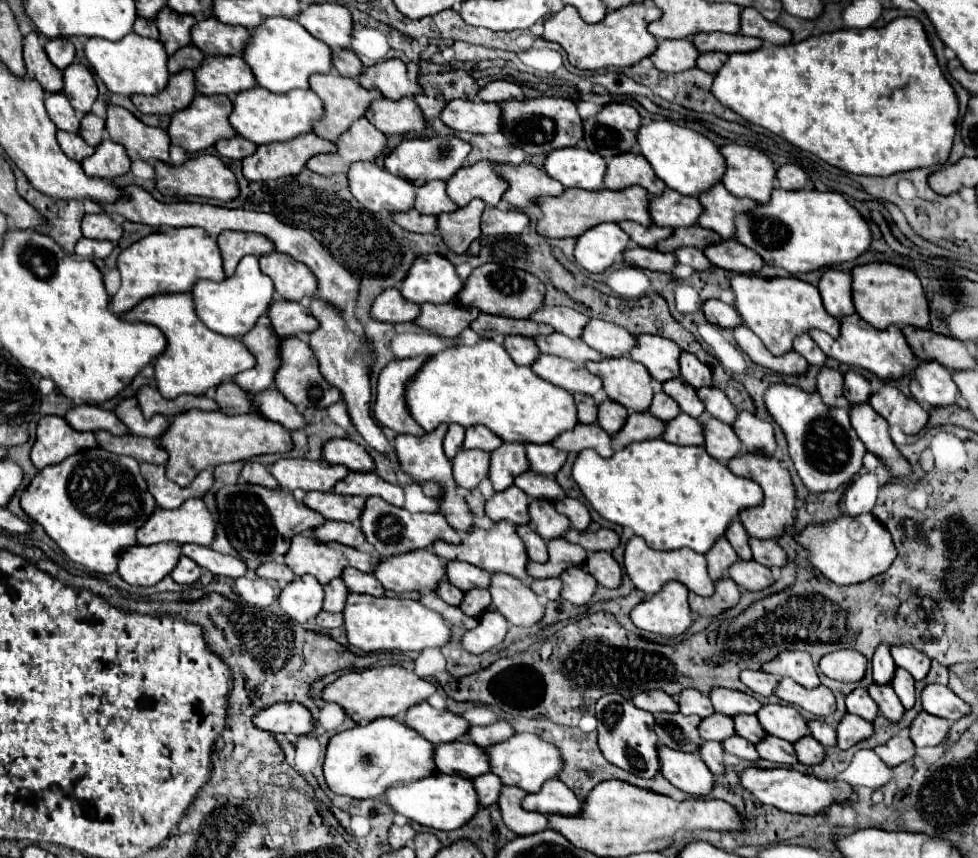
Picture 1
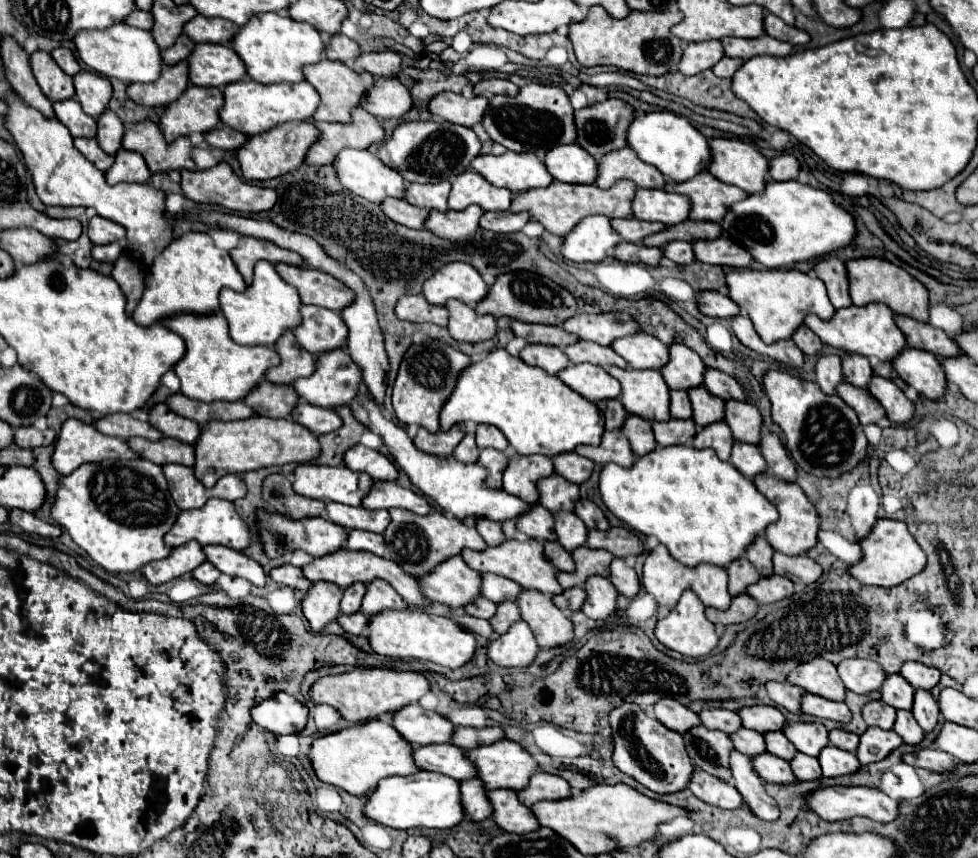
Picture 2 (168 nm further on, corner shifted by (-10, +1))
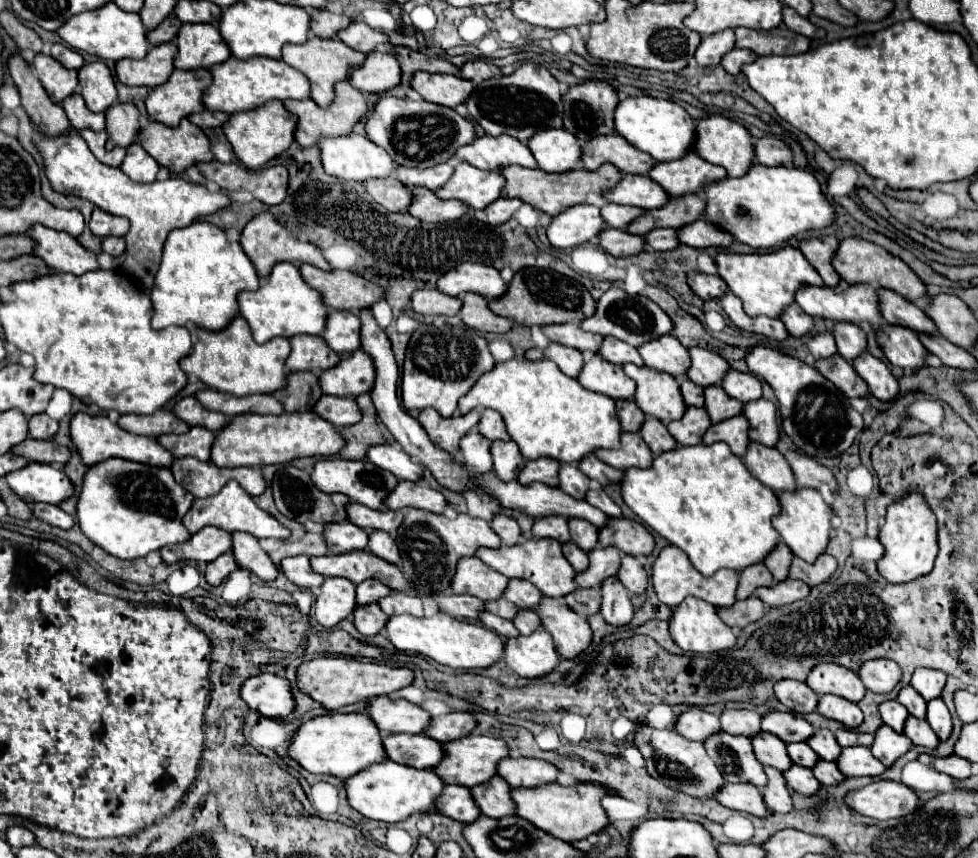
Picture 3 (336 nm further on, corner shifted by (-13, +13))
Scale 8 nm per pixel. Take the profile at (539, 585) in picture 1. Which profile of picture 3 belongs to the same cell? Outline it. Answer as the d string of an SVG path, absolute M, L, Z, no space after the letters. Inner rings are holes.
M577 588L575 592L565 596L567 606L577 612L581 618L589 618L601 608L601 590L599 588Z

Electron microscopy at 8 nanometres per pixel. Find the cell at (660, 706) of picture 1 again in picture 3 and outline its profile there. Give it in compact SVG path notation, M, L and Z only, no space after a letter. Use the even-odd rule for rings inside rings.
M693 706L685 714L679 716L675 730L687 740L705 742L705 738L709 738L709 734L721 732L721 722L717 716L705 712L699 706Z

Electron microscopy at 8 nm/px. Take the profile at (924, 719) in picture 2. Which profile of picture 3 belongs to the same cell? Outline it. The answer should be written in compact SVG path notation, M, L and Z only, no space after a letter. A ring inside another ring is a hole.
M935 698L929 702L927 706L927 722L929 726L935 730L935 734L939 736L939 740L947 740L953 732L953 724L951 724L951 714L945 706L945 702L941 698Z

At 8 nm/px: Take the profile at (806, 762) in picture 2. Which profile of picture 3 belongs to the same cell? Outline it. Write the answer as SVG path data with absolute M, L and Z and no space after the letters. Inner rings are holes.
M825 760L817 762L817 766L813 768L813 774L823 786L837 786L845 780L841 770L837 770L837 764L835 762L825 762Z

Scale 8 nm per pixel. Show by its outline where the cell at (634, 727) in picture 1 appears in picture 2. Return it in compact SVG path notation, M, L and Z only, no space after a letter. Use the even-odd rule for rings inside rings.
M624 702L622 706L610 712L610 728L614 738L612 760L618 770L626 772L634 780L638 780L642 786L658 794L678 792L688 786L688 780L692 774L692 762L686 754L682 736L678 732L666 730L662 722L648 716L638 704L632 704L632 702Z

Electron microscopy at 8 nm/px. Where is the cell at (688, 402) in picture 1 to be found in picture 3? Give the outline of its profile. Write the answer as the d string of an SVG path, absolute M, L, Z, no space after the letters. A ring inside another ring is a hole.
M709 386L705 388L705 410L711 416L711 422L723 422L725 418L733 418L741 414L743 402L737 402L735 398L729 398L721 386Z

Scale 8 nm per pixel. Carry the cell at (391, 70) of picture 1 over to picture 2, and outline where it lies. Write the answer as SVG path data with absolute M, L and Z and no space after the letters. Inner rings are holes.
M386 50L386 52L372 52L362 54L352 66L356 72L368 72L374 78L394 78L398 76L398 70L402 70L402 58L400 54Z

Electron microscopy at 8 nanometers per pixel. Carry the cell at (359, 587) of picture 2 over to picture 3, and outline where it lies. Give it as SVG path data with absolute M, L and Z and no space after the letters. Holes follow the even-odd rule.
M365 580L361 584L357 584L357 604L365 606L365 604L375 604L381 598L385 598L385 594L391 594L389 586L377 582L377 580Z

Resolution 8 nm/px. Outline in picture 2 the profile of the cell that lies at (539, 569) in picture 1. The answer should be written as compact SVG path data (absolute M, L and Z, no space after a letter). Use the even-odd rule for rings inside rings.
M580 546L578 550L572 550L572 558L576 564L574 574L558 572L558 582L562 588L570 586L584 586L588 576L608 576L608 566L612 562L612 554L606 550L592 550L588 546Z

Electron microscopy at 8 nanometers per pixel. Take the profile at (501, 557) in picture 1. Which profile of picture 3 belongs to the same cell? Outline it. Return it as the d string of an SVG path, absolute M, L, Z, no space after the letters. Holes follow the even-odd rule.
M533 538L533 540L527 540L527 542L511 546L511 548L501 546L497 550L491 550L491 548L477 550L477 558L481 558L489 568L501 572L507 578L529 580L549 598L561 598L577 588L577 584L575 584L577 572L573 570L573 566L569 566L567 558L561 554L561 544L551 538L543 538L543 540Z

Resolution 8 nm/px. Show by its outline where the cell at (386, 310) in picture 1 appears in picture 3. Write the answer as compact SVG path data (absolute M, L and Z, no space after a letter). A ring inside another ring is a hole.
M417 290L413 294L413 310L417 314L443 314L443 316L455 316L461 310L461 298L447 296L439 290Z

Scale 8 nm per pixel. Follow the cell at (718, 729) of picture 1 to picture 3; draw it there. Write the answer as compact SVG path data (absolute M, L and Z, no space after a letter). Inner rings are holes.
M761 732L755 738L751 738L751 744L753 744L757 760L763 766L773 766L773 768L785 772L793 764L791 758L789 758L789 754L787 754L787 750L785 750L785 742L781 742L773 734Z

